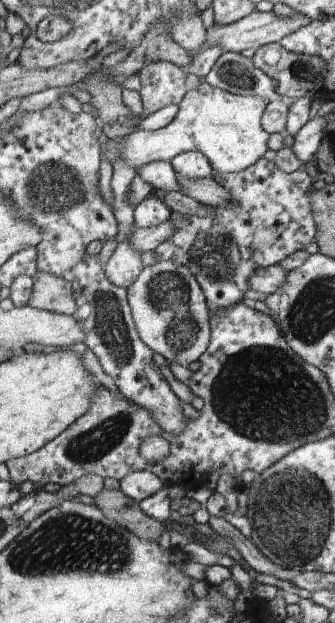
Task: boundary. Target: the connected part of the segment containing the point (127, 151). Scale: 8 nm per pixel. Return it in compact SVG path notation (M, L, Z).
M206 80L198 88L190 89L190 92L186 94L186 98L183 98L183 101L179 103L178 116L168 126L154 131L134 131L125 136L126 140L122 144L116 142L115 139L109 138L101 152L111 165L116 164L118 160L124 160L124 164L138 169L148 163L171 161L179 154L198 150L202 151L202 154L206 154L206 158L210 159L215 175L218 172L221 174L242 172L256 164L262 157L270 155L268 149L270 134L262 126L262 116L266 112L266 106L268 106L268 100L262 98L262 96L237 95L215 87Z

